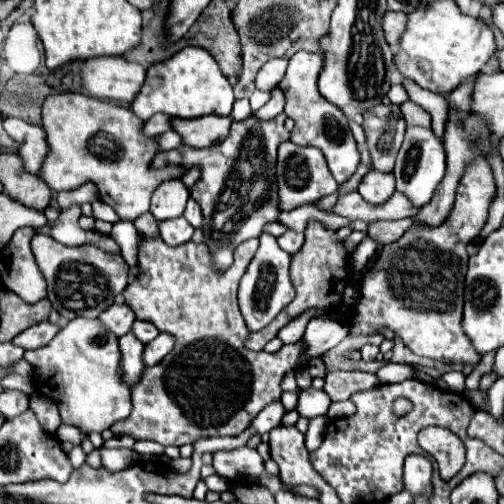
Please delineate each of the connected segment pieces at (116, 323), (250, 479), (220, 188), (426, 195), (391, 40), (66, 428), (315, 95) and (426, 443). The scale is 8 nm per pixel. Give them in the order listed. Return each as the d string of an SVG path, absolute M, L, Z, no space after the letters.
M114 302L108 310L104 310L98 316L98 320L104 322L104 326L108 326L108 330L114 332L120 338L120 336L124 336L132 330L132 324L134 324L136 316L124 302Z
M248 446L214 452L214 468L218 476L228 478L233 484L260 484L270 488L272 494L280 490L292 490L294 494L306 498L320 498L320 490L314 486L286 486L280 476L268 474L262 456Z
M280 114L278 118L268 120L268 122L258 120L256 116L250 116L246 120L234 122L228 138L210 146L210 148L180 146L176 150L160 152L154 160L154 166L180 164L180 166L186 166L186 170L190 170L192 166L200 166L202 176L192 186L192 198L200 204L202 214L204 214L204 222L202 222L204 244L208 246L208 250L212 254L212 266L214 266L216 274L224 274L232 266L234 248L238 244L242 244L250 238L258 238L262 234L264 224L274 222L280 214L280 210L276 206L276 174L274 174L274 168L276 168L276 148L290 138L290 132L284 128L284 120L286 120L284 114Z
M410 126L406 130L406 138L404 138L404 144L398 152L396 166L394 166L396 190L402 192L412 202L412 206L422 208L432 200L432 196L436 192L436 186L444 178L444 170L446 170L444 144L434 136L434 132L430 128L424 130L420 126Z
M388 10L382 18L382 30L384 30L384 38L390 46L400 42L400 34L404 34L404 26L406 26L406 14L404 12L392 12Z
M64 423L60 425L56 435L59 440L71 442L73 445L80 445L83 441L83 434L78 428Z
M312 52L294 54L288 62L286 76L278 84L278 88L284 92L284 98L286 98L284 114L296 122L290 140L296 146L318 148L324 154L332 176L336 178L338 184L342 184L356 172L356 168L360 164L360 154L356 148L356 140L352 138L352 132L348 128L346 116L342 114L342 110L338 106L324 100L324 96L318 90L318 76L320 76L322 66L324 66L322 54L312 54Z
M424 428L418 434L418 444L434 458L440 470L440 478L446 482L464 466L464 444L450 430Z

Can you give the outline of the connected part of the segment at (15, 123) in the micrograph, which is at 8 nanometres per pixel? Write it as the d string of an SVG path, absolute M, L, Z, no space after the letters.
M6 118L4 130L16 142L20 142L18 154L20 154L20 158L24 158L26 170L32 172L32 174L38 174L42 170L46 156L48 156L46 132L40 126L32 126L32 124L18 120L18 118Z

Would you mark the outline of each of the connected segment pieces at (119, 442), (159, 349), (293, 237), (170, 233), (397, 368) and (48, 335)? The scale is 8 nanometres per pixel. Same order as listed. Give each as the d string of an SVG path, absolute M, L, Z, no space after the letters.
M124 434L124 436L114 436L114 438L106 440L104 448L132 448L132 444L134 444L134 442L136 442L136 438L134 438L134 436Z
M166 332L158 334L152 342L148 342L144 346L144 354L142 354L142 360L146 366L154 366L156 362L160 362L170 350L174 348L174 338Z
M286 230L286 232L278 238L280 248L282 248L282 250L286 250L288 254L296 254L296 252L300 250L302 242L304 242L304 234L294 232L294 230Z
M172 218L172 220L162 220L158 222L160 228L160 236L168 246L180 246L184 242L188 242L194 234L194 228L188 224L188 220L180 218Z
M386 362L380 370L378 370L378 380L382 384L386 382L402 382L406 378L412 378L414 376L414 368L408 366L408 364L394 364L394 362Z
M44 320L40 324L24 330L24 334L18 334L12 342L22 346L24 350L36 350L36 348L42 348L44 344L48 344L60 332L60 328L62 328L60 324L52 324L52 322Z

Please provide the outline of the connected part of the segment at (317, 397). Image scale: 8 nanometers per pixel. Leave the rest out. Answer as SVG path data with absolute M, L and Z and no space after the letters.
M308 388L308 390L302 390L300 392L300 398L298 398L298 414L304 416L304 418L316 418L316 416L324 416L328 412L328 406L330 406L330 398L324 394L324 390L314 390L314 388Z

